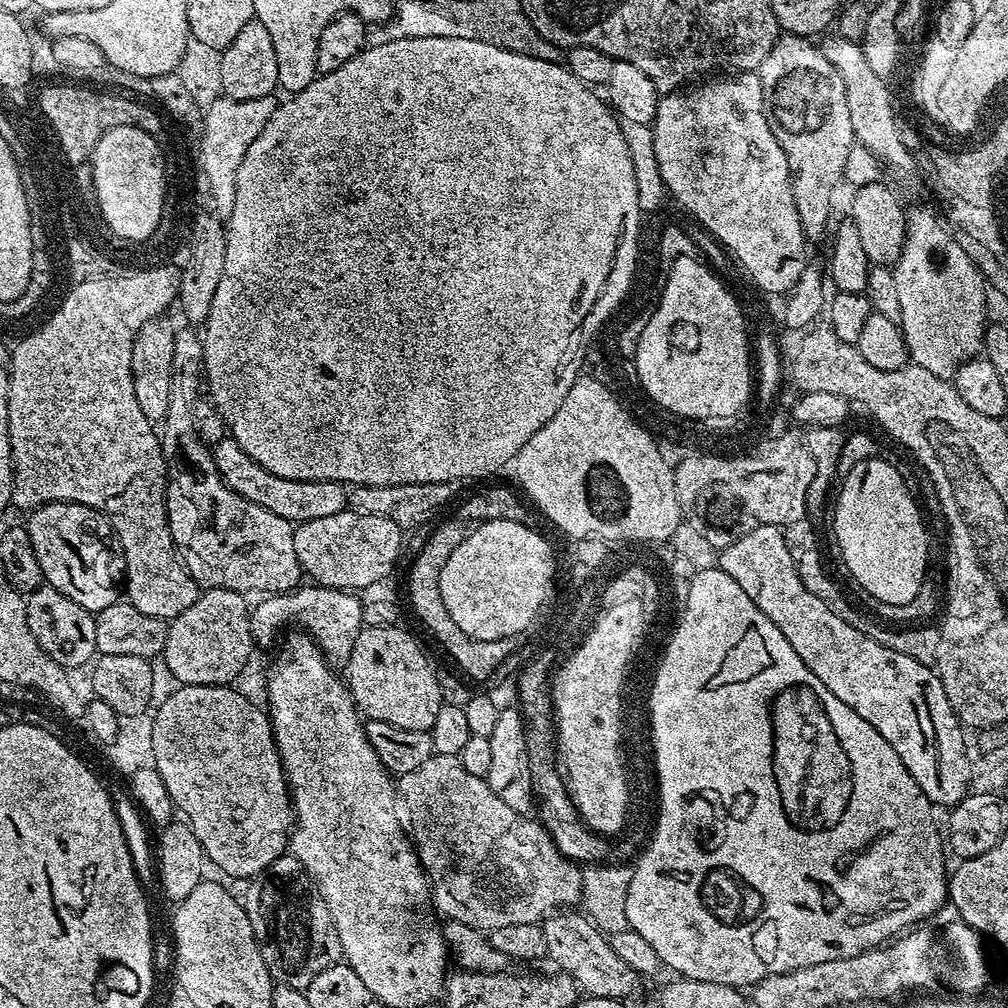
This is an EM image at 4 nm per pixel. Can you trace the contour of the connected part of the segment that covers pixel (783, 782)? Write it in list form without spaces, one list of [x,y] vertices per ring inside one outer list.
[[[720,567],[691,573],[683,618],[678,634],[670,642],[668,660],[662,662],[664,686],[654,690],[654,746],[660,748],[662,819],[660,829],[654,834],[652,852],[647,852],[643,861],[636,862],[632,868],[630,890],[626,894],[628,927],[650,942],[661,965],[665,969],[673,968],[677,977],[722,982],[731,988],[748,990],[771,976],[871,952],[905,930],[935,917],[948,900],[950,868],[944,865],[946,844],[941,829],[939,832],[932,821],[933,804],[922,794],[918,782],[910,778],[890,742],[886,742],[866,718],[854,714],[842,698],[834,698],[834,694],[818,682],[806,662],[798,658],[794,646],[786,642],[782,630],[750,602],[746,590]]]

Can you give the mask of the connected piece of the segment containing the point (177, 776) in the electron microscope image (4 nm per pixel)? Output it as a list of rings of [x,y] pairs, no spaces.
[[[186,684],[181,686],[176,693],[170,695],[166,698],[165,701],[162,701],[158,704],[156,709],[157,712],[154,712],[152,716],[153,720],[153,760],[152,764],[158,770],[158,774],[162,774],[162,782],[166,782],[166,790],[170,790],[170,798],[174,802],[177,813],[186,821],[186,823],[194,830],[194,838],[198,838],[198,842],[202,842],[202,850],[204,851],[205,857],[209,861],[212,860],[225,872],[228,876],[244,876],[243,878],[251,878],[254,876],[260,875],[260,873],[265,872],[274,861],[276,861],[280,856],[285,855],[286,849],[290,844],[290,829],[294,824],[294,813],[292,811],[292,798],[290,795],[290,789],[288,786],[287,780],[284,778],[284,767],[280,761],[280,755],[276,749],[276,739],[272,733],[272,721],[268,719],[267,711],[263,707],[255,708],[246,697],[243,696],[240,692],[235,692],[235,687],[232,686],[221,686],[219,684]]]

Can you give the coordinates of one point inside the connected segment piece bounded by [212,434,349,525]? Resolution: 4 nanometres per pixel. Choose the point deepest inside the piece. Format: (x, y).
(300, 501)

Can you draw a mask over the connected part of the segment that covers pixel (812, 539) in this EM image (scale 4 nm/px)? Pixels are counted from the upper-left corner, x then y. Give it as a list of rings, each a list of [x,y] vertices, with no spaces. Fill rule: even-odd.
[[[806,518],[796,522],[790,522],[789,524],[783,525],[782,531],[786,538],[786,546],[790,550],[790,558],[794,558],[796,569],[798,570],[798,578],[802,578],[802,586],[804,589],[810,594],[822,598],[822,602],[826,602],[830,606],[830,610],[834,610],[834,614],[838,614],[838,618],[842,618],[847,624],[854,626],[854,630],[858,630],[863,636],[870,637],[874,642],[878,642],[890,650],[898,650],[898,654],[906,654],[906,658],[914,658],[914,662],[922,662],[929,666],[935,665],[936,659],[938,658],[939,627],[920,628],[924,626],[889,626],[887,623],[881,622],[871,615],[868,615],[869,617],[863,616],[863,614],[840,593],[839,586],[828,577],[828,572],[824,569],[824,560],[820,557],[820,544],[816,541],[818,532],[817,529],[813,528],[811,522]]]

